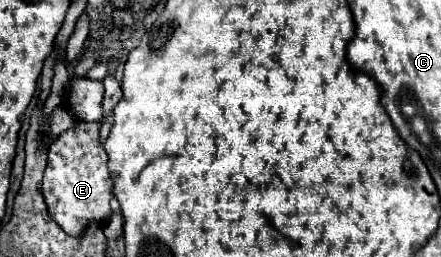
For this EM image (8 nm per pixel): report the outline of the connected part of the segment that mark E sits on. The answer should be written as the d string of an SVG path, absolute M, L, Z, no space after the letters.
M79 121L49 147L49 163L43 177L43 197L49 215L63 231L79 237L89 221L103 223L111 215L113 181L107 169L107 153L99 145L99 125Z

